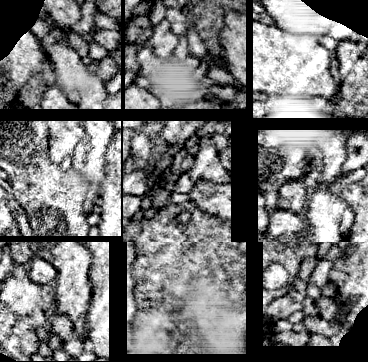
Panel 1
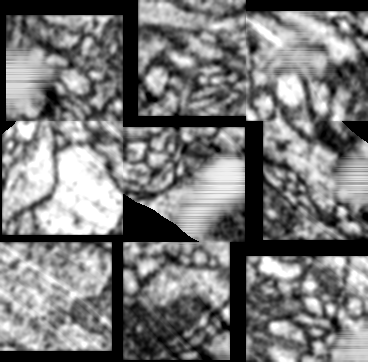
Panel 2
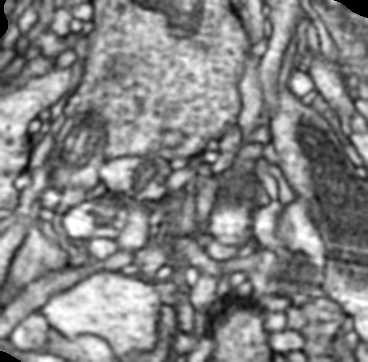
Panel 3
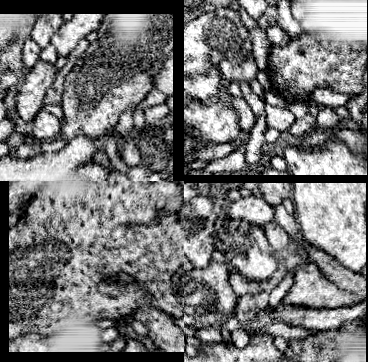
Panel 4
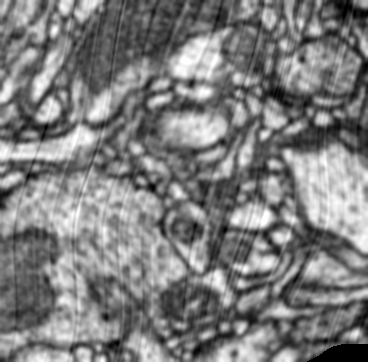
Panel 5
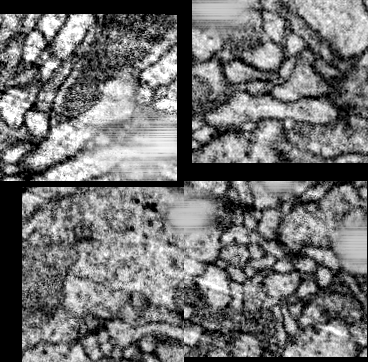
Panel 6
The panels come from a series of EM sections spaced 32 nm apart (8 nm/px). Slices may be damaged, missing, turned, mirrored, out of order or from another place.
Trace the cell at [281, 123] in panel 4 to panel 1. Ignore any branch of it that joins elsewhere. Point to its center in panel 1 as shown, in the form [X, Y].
[163, 40]

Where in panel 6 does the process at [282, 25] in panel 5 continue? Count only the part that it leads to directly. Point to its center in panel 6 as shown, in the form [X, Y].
[263, 199]

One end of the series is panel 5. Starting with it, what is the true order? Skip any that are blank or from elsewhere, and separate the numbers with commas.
5, 4, 3, 2, 6, 1

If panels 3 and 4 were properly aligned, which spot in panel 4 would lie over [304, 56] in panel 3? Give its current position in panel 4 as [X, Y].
[17, 133]

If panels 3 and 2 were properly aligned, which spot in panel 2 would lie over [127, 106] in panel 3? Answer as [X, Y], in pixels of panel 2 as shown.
[13, 254]

